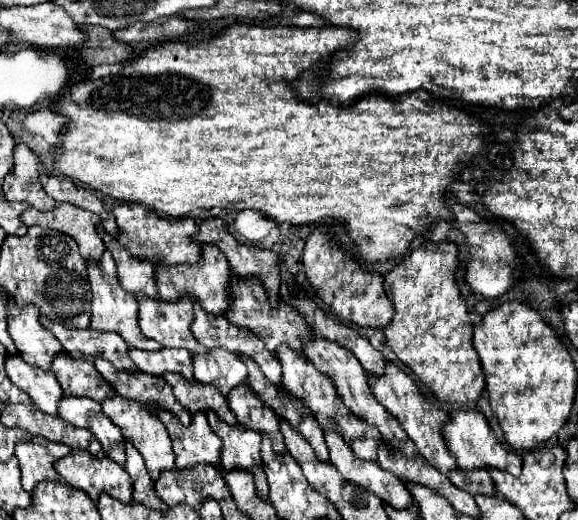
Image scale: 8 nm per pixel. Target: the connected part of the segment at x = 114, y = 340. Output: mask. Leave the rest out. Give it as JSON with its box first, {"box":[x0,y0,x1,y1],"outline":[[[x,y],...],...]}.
{"box":[39,316,137,370],"outline":[[[39,316],[39,320],[63,344],[67,354],[79,360],[91,360],[93,356],[103,356],[121,370],[137,370],[127,350],[117,350],[117,346],[127,346],[121,336],[113,332],[97,332],[91,328],[87,330],[65,328],[65,324],[53,324],[53,320],[49,320],[47,316]]]}

